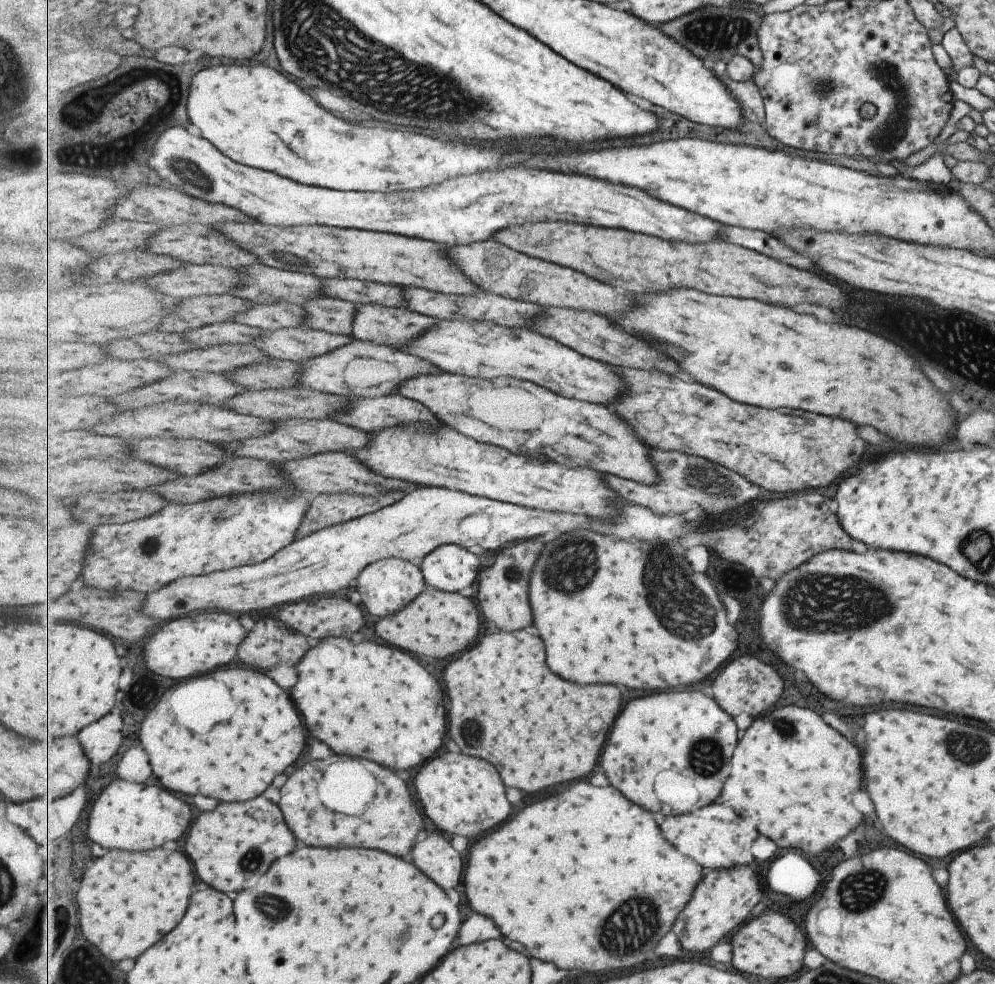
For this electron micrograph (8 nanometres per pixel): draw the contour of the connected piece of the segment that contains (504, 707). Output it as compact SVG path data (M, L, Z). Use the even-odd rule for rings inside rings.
M527 630L483 636L473 650L467 650L445 668L443 680L451 702L449 736L465 754L493 762L497 770L501 770L507 786L529 794L537 794L555 784L585 778L593 772L609 730L623 706L623 694L615 684L581 686L553 674L547 666L543 640Z

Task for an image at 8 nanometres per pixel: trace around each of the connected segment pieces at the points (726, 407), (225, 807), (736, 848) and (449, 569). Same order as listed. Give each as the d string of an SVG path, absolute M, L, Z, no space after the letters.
M613 365L617 374L626 376L629 394L621 402L613 402L611 410L621 414L621 418L641 434L641 438L655 449L677 451L683 454L706 458L711 462L722 464L744 475L757 486L772 492L793 492L813 486L827 486L835 480L845 468L855 464L865 450L863 440L855 434L855 426L841 418L817 416L803 410L765 410L759 406L747 406L731 400L729 396L705 388L697 382L685 382L679 376L669 376L665 372L647 372L635 368L623 368Z
M259 796L249 802L219 802L213 812L199 814L185 838L185 852L193 858L201 880L221 892L239 892L255 886L275 858L295 850L293 836L281 808Z
M717 802L697 811L690 811L679 816L667 816L661 824L665 840L675 844L685 855L700 863L705 871L725 870L741 864L749 864L755 860L752 848L757 836L761 836L753 824L740 817L743 810L734 810L732 806L721 807Z
M449 544L425 557L420 567L427 585L450 593L471 586L477 580L481 561L486 556L477 557L466 549Z

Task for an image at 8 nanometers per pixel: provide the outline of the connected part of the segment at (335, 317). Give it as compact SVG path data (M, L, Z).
M333 297L313 298L304 308L307 327L336 335L355 334L355 314L359 306L354 302Z

